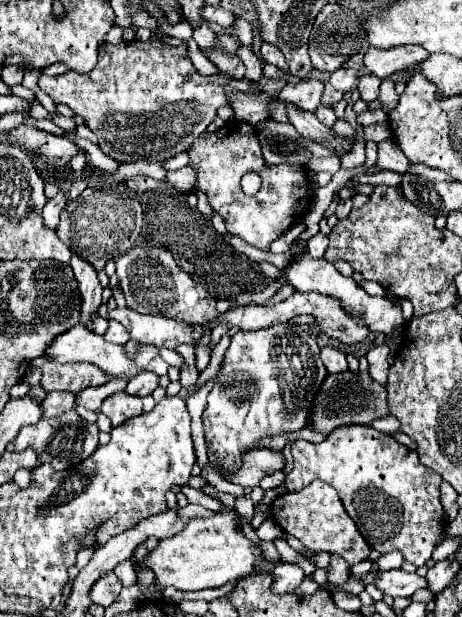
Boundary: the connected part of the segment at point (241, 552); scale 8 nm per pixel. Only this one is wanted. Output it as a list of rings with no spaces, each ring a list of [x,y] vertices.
[[[220,503],[223,511],[219,516],[191,520],[177,536],[161,540],[157,548],[139,562],[141,568],[147,568],[155,574],[157,588],[161,590],[169,586],[177,590],[219,588],[229,580],[239,580],[255,572],[255,562],[263,558],[261,548],[247,540],[243,532],[235,528],[237,512]]]

